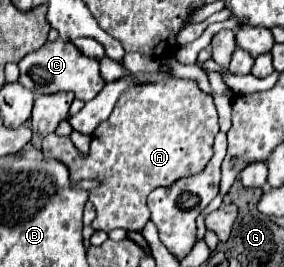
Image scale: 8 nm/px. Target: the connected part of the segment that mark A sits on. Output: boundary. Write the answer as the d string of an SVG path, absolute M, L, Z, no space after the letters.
M158 78L156 82L146 82L142 88L128 88L114 106L114 112L104 120L92 134L88 156L80 156L70 142L70 138L60 138L50 134L42 142L42 152L46 158L62 160L70 168L72 180L100 180L100 186L90 192L90 202L96 209L96 217L92 222L94 230L110 232L114 228L122 228L128 232L140 232L150 220L150 210L146 206L146 196L154 188L168 188L176 180L188 174L198 174L208 164L212 156L212 142L218 134L218 112L214 106L214 98L204 94L196 82L180 80L180 78Z

